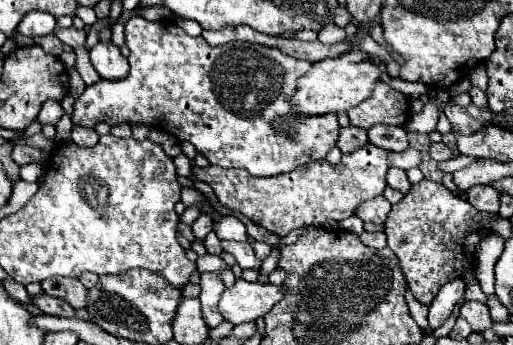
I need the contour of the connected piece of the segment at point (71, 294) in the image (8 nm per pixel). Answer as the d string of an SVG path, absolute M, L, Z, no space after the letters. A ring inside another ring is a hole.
M49 278L41 286L43 286L45 294L69 302L75 310L87 306L87 292L89 290L79 280L73 280L73 278Z

